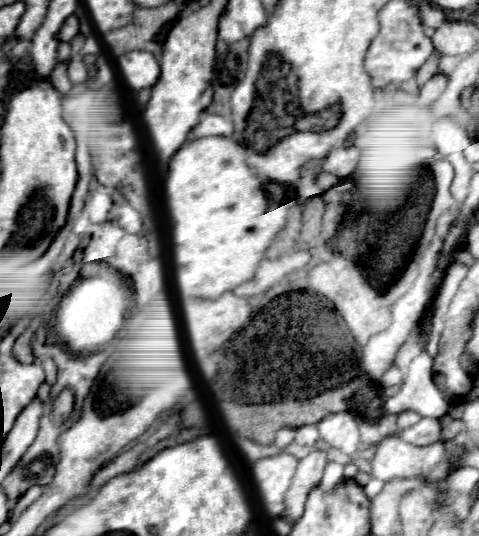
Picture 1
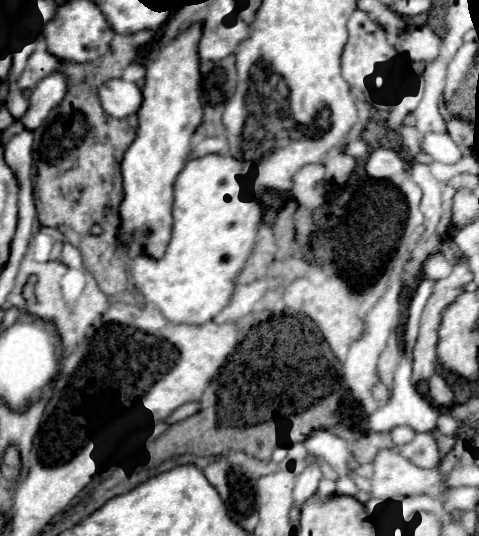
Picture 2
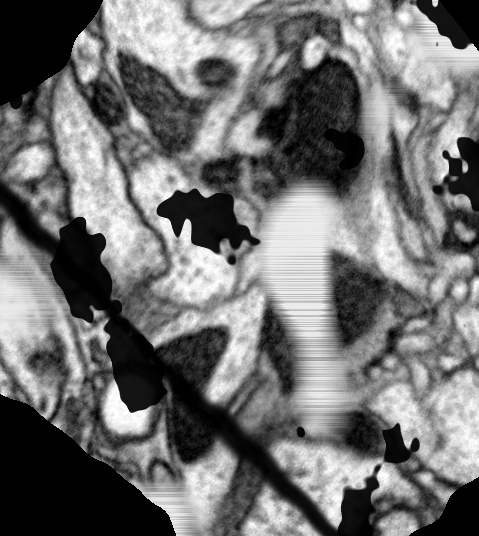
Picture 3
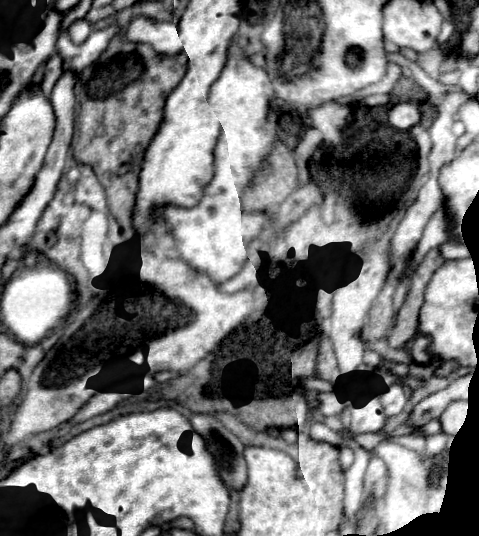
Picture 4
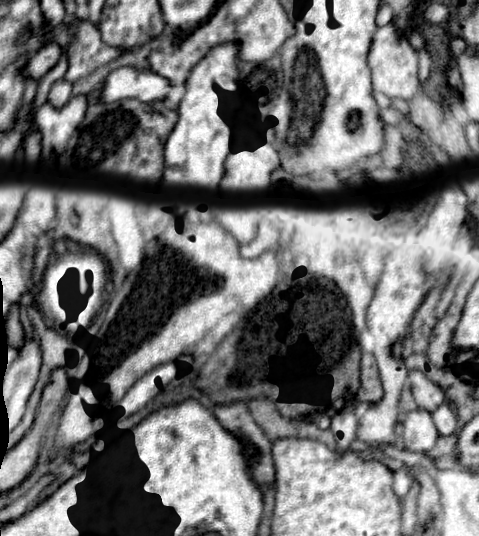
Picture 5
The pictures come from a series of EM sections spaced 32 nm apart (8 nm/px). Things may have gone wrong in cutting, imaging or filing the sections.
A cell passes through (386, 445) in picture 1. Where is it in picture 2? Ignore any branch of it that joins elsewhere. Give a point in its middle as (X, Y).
(396, 477)

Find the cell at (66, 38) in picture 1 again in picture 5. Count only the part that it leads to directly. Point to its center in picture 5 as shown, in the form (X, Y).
(38, 67)

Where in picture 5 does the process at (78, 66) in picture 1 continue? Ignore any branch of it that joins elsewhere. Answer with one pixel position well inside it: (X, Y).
(59, 95)

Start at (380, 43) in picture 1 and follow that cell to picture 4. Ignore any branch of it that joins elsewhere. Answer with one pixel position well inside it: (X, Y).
(412, 22)

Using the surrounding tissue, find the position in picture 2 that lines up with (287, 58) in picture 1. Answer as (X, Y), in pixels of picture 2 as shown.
(275, 69)

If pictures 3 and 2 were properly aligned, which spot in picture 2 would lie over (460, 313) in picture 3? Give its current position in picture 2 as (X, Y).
(390, 451)

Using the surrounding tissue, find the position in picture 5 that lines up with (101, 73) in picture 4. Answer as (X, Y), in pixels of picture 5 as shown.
(89, 137)

